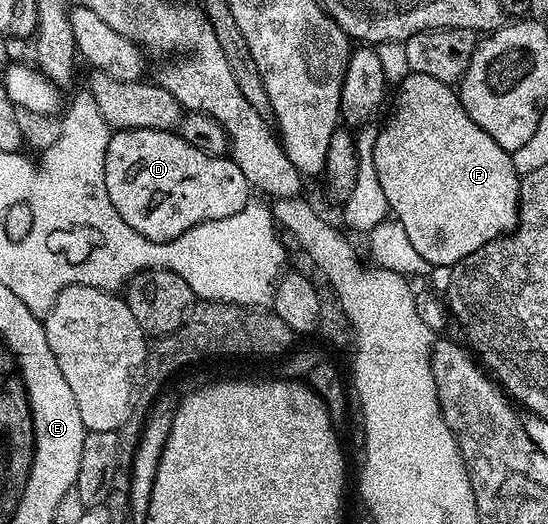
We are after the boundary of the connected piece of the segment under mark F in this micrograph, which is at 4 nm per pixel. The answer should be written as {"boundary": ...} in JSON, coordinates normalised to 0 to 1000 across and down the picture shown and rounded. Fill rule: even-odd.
{"boundary":[[[748,137],[732,151],[723,172],[726,202],[695,258],[677,273],[684,328],[706,374],[715,414],[735,427],[735,443],[743,443],[765,489],[772,489],[785,510],[825,511],[859,489],[859,481],[881,473],[881,466],[929,445],[943,429],[951,340],[934,292],[911,282],[911,275],[852,221],[836,174],[821,158],[794,153],[794,145]]]}

